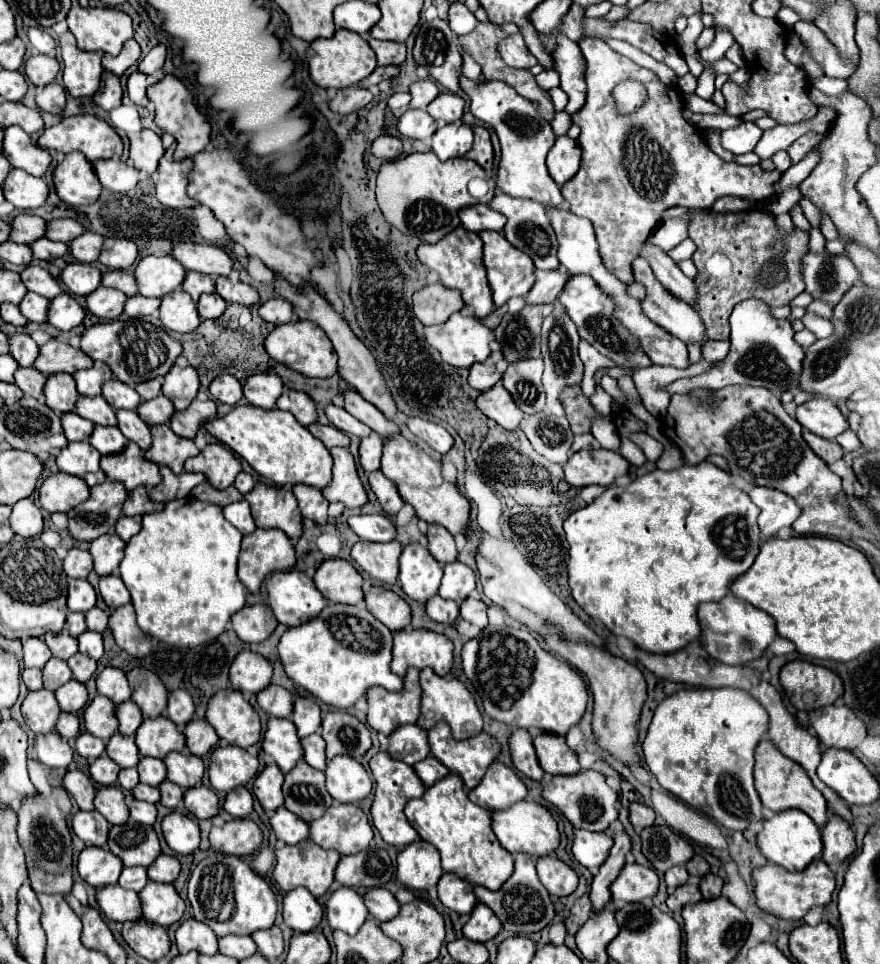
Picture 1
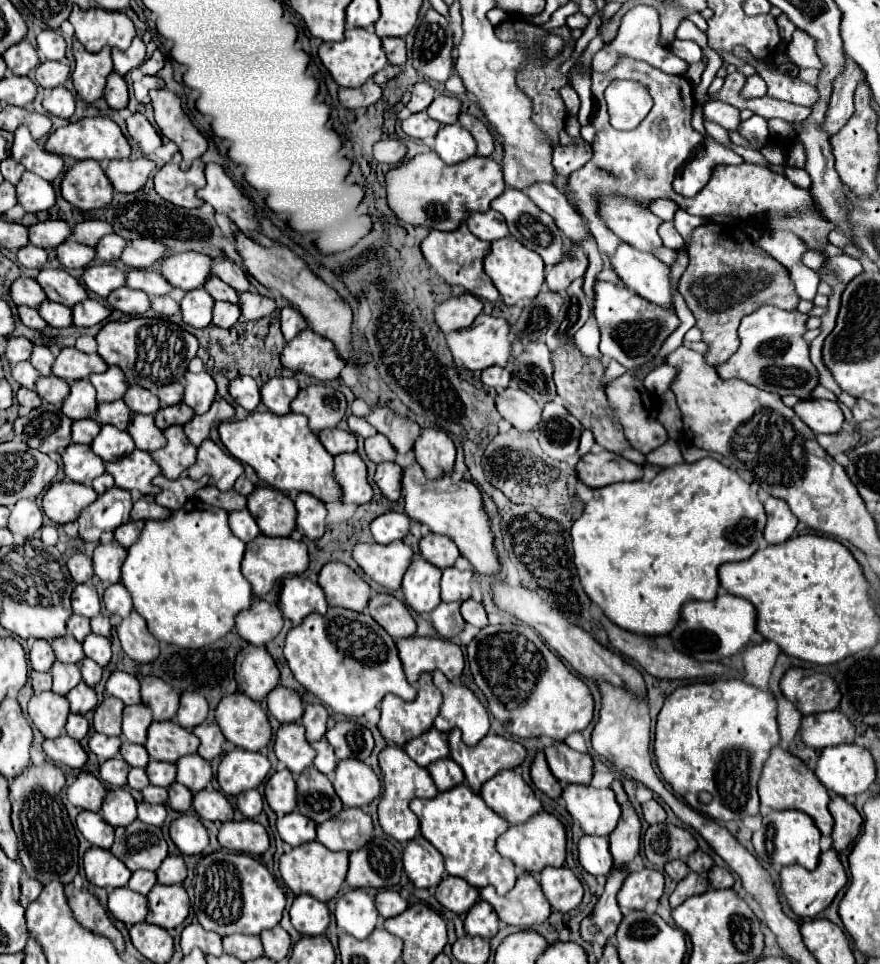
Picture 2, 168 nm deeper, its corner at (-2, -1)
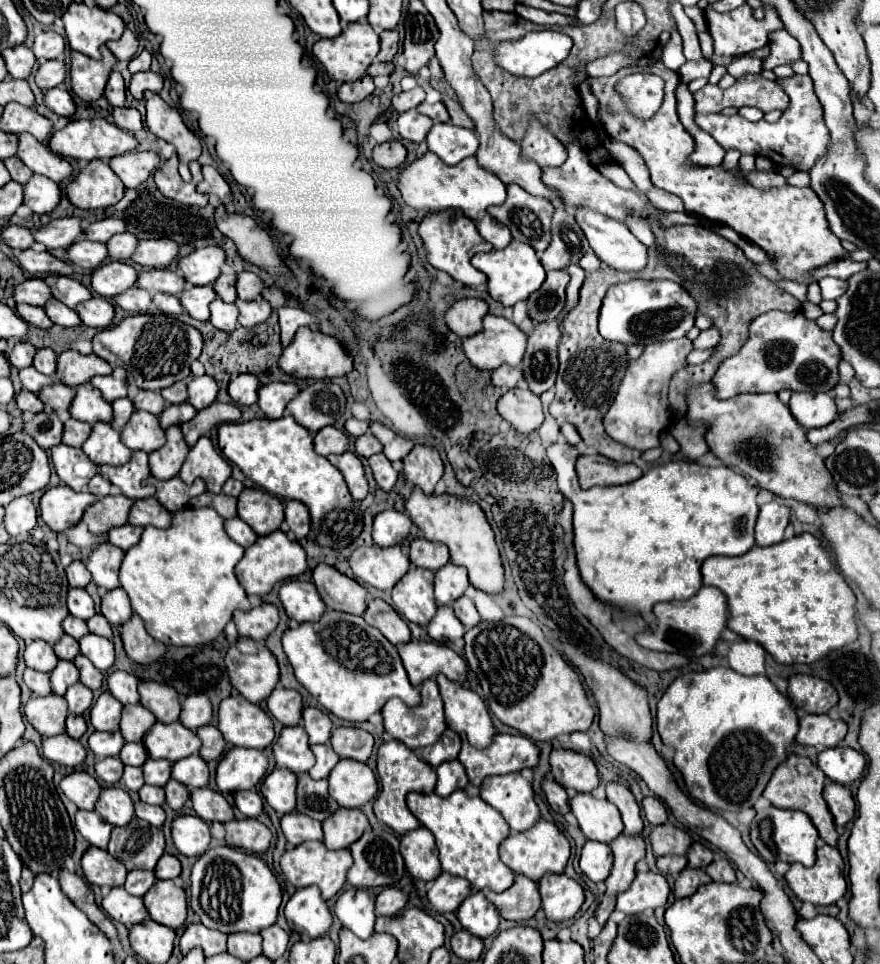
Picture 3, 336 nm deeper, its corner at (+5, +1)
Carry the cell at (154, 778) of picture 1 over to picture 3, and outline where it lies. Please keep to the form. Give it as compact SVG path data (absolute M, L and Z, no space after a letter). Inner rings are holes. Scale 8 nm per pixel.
M148 758L144 762L142 770L144 770L146 784L166 786L166 782L170 780L170 762L168 760L152 760L152 758Z

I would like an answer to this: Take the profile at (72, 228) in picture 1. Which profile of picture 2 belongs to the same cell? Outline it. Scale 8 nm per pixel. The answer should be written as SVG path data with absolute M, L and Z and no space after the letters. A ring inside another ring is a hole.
M85 220L85 222L79 222L73 228L73 236L71 238L77 240L77 242L83 242L87 246L97 246L97 242L107 234L113 234L113 226L111 224L101 222L101 220Z

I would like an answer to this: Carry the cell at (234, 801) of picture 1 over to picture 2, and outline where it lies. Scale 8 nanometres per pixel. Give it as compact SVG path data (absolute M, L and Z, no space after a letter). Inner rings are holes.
M247 790L235 798L237 808L243 812L245 818L255 818L263 810L263 798L257 790Z

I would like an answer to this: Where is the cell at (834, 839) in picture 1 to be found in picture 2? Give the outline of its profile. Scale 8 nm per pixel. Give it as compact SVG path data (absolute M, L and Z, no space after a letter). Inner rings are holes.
M831 792L829 810L831 810L833 818L835 818L835 828L833 828L833 834L831 834L833 848L837 852L843 852L855 840L855 836L859 834L863 818L849 800L841 798L835 792Z

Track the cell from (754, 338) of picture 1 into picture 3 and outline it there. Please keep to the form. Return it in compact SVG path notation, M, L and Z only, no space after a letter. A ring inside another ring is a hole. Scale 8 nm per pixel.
M770 310L752 320L746 344L738 354L720 364L712 384L720 398L730 398L742 392L832 392L838 384L838 364L840 350L832 342L832 332L826 332L816 322L808 320L802 310Z

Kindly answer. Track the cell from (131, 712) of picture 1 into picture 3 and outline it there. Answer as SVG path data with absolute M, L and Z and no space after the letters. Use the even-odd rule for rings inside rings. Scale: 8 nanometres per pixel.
M142 704L124 706L122 722L120 722L120 732L122 732L126 742L142 742L144 734L150 730L150 726L154 722L156 722L156 718Z

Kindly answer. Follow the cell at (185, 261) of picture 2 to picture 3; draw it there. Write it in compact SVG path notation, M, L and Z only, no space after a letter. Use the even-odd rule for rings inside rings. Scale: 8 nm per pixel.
M208 246L194 250L188 256L182 256L178 260L178 272L188 284L206 286L218 278L222 264L224 264L224 250L218 246Z

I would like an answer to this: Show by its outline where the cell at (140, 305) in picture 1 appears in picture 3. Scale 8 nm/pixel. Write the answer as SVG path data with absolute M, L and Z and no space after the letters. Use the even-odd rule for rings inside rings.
M154 294L152 304L158 310L162 310L164 314L180 314L182 312L182 306L180 306L178 296L172 296L172 294Z

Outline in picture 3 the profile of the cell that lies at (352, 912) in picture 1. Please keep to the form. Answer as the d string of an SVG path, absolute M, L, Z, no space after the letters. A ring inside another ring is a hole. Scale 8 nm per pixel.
M362 888L344 890L334 904L334 914L342 926L358 938L368 938L374 932L374 898L370 898Z

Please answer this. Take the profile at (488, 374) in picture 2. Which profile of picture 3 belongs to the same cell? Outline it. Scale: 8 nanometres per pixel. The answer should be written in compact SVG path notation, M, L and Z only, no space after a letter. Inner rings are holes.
M498 366L496 370L492 370L492 384L494 384L494 386L500 386L500 388L514 388L520 380L522 380L520 368Z

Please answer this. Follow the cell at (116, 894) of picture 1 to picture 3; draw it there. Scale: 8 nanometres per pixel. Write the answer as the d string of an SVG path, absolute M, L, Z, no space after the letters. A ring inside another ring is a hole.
M112 888L102 898L102 908L112 920L124 924L126 928L134 926L136 922L144 922L148 918L142 898L128 894L124 888Z

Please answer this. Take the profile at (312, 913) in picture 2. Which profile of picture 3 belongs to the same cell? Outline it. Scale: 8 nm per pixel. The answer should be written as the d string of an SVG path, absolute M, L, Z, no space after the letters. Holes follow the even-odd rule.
M314 886L296 890L284 908L288 926L304 938L324 936L332 924L332 912Z

